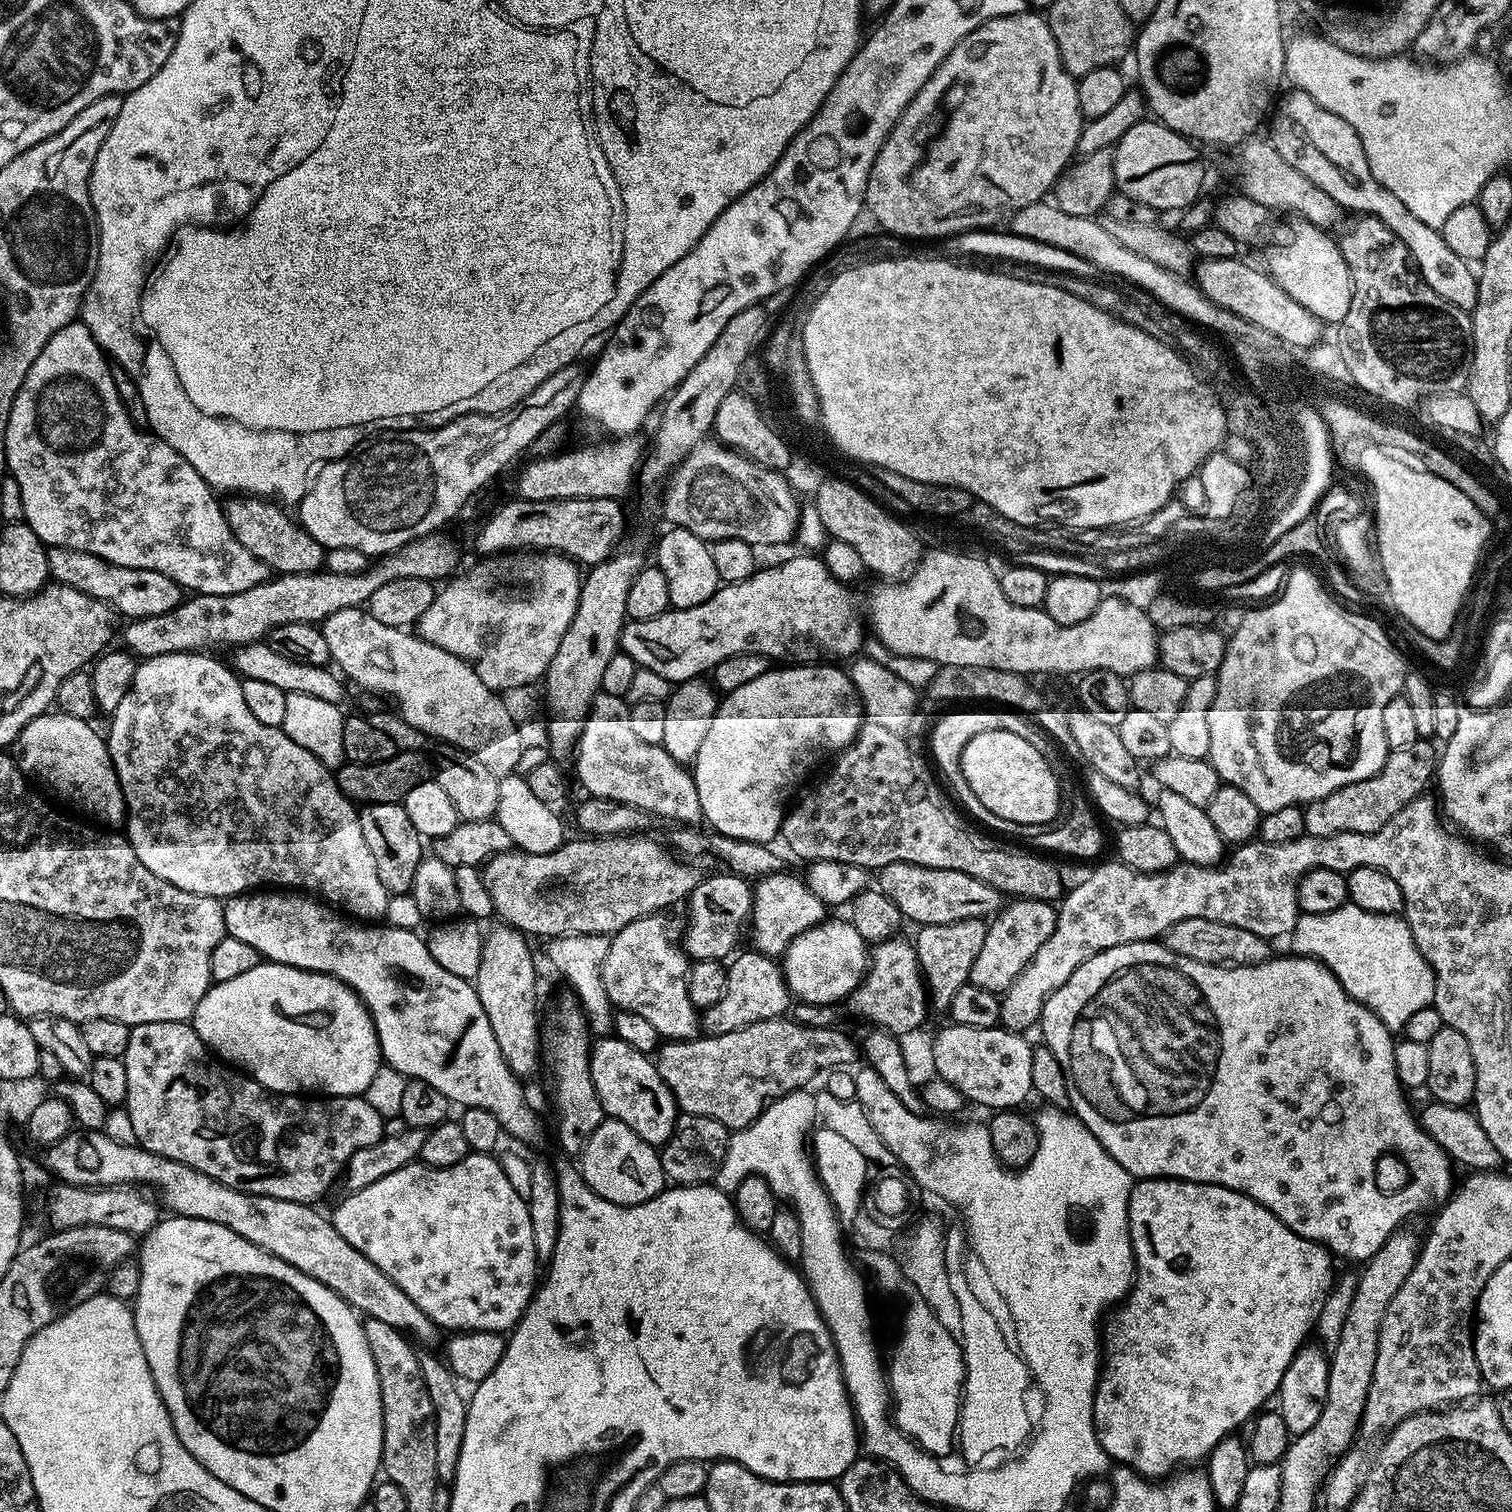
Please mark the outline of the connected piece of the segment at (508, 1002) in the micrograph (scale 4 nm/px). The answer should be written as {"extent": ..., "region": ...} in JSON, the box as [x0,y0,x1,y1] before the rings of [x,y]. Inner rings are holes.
{"extent":[474,926,542,1078],"region":[[[499,926],[492,933],[483,937],[481,965],[474,979],[474,987],[482,1002],[482,1010],[486,1010],[486,1018],[490,1018],[490,1030],[494,1030],[494,1039],[498,1042],[498,1050],[502,1050],[502,1058],[506,1058],[506,1066],[510,1066],[517,1078],[525,1078],[542,1060],[542,1020],[536,1017],[536,960],[532,957],[529,937],[516,928]]]}

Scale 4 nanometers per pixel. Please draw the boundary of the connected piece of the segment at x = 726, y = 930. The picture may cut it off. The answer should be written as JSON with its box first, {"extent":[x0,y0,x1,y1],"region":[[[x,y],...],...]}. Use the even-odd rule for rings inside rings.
{"extent":[682,874,752,961],"region":[[[735,874],[723,875],[705,875],[686,901],[688,924],[686,920],[682,928],[682,947],[693,961],[727,961],[737,951],[740,931],[743,928],[745,931],[752,915],[752,888],[749,881]]]}

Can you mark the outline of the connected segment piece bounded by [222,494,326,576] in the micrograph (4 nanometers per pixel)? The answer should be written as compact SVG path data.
M251 494L239 498L228 498L223 501L224 517L238 542L250 550L273 573L289 576L303 572L318 572L324 568L325 548L292 517L280 512L279 503L271 504L268 498L257 498Z

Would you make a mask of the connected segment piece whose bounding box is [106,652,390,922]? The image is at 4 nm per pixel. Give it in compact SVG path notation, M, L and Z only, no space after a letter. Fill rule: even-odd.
M175 652L141 659L136 666L134 682L130 690L126 690L126 698L122 698L118 710L111 713L112 725L106 731L108 753L124 795L126 829L128 828L126 839L132 845L134 854L138 854L138 862L142 862L142 866L146 866L150 874L158 874L158 878L178 886L178 890L190 890L190 894L227 898L261 886L279 886L284 890L303 890L305 893L315 894L321 901L339 906L349 917L359 918L364 922L379 921L379 916L380 919L387 917L390 893L386 886L382 886L382 878L378 878L378 869L374 867L374 858L366 846L366 838L362 838L362 822L357 805L346 794L342 794L335 779L330 778L329 769L317 762L310 750L297 748L283 728L262 726L262 722L258 722L258 718L250 714L246 698L242 698L241 677L225 661L224 665L212 656L215 655Z

